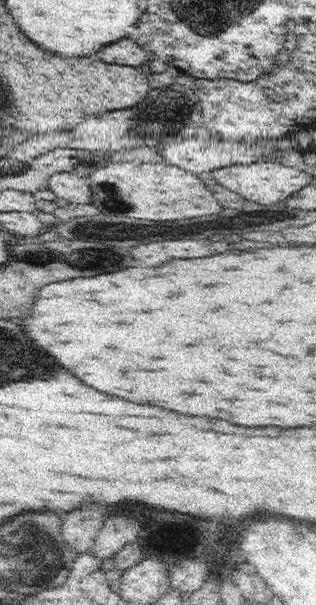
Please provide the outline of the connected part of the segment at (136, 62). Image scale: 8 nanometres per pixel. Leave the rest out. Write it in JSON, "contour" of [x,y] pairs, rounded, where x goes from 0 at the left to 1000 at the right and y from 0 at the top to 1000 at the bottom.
{"contour":[[[421,66],[364,69],[364,76],[339,76],[301,96],[313,96],[313,101],[377,109],[453,111],[484,106],[468,84],[456,79],[440,79]]]}

